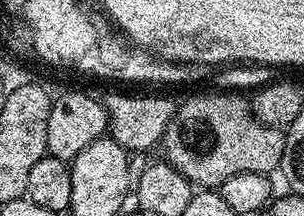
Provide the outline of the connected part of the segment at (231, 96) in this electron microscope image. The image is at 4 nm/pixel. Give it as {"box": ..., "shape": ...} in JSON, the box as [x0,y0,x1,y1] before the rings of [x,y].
{"box":[160,90,286,190],"shape":[[[210,90],[207,96],[190,96],[183,104],[179,103],[174,110],[174,117],[168,122],[166,132],[160,141],[161,151],[166,151],[164,156],[165,163],[170,164],[176,170],[180,170],[180,174],[184,174],[184,178],[190,180],[191,185],[197,186],[202,190],[214,190],[224,183],[228,178],[232,178],[232,174],[270,174],[281,165],[282,155],[284,154],[284,142],[286,141],[283,129],[271,128],[268,124],[262,124],[254,117],[250,110],[249,99],[245,95],[235,94],[233,91]]]}

